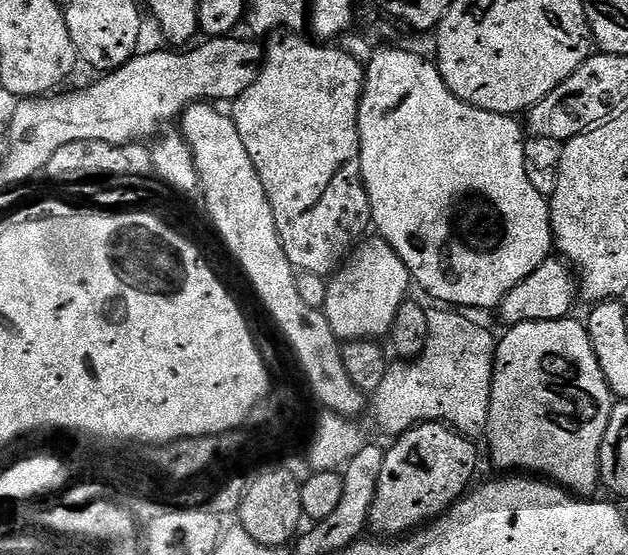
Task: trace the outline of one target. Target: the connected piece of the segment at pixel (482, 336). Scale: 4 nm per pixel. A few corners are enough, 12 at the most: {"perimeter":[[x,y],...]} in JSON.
{"perimeter":[[428,311],[419,359],[370,397],[391,438],[438,422],[484,435],[496,337]]}

